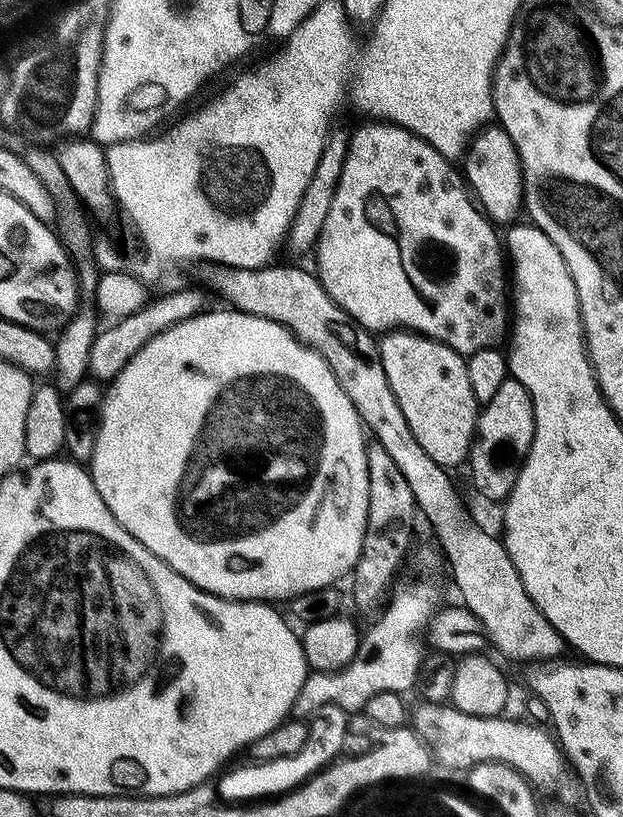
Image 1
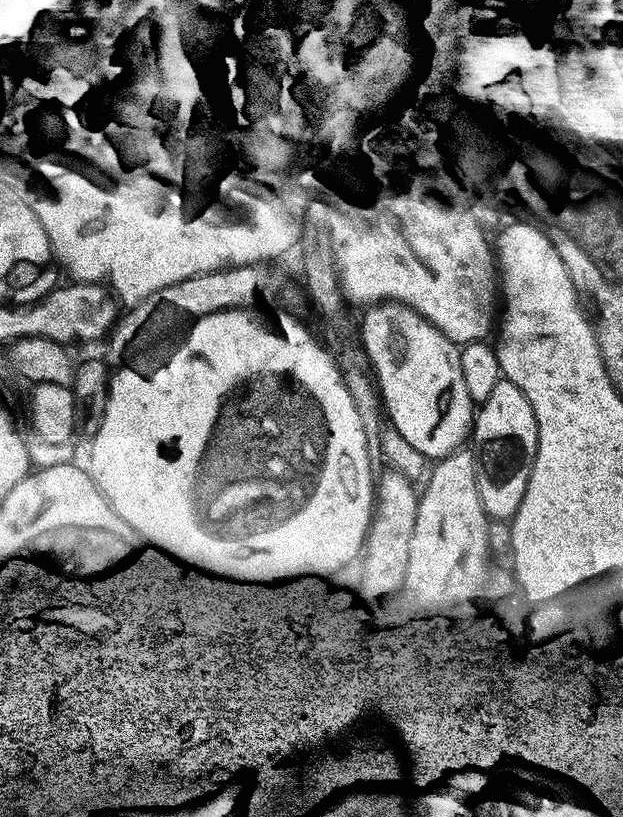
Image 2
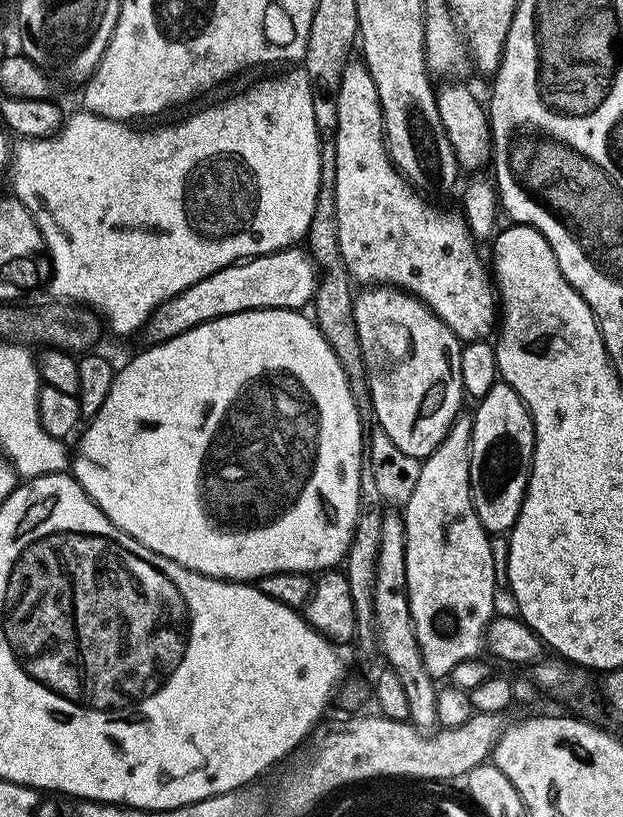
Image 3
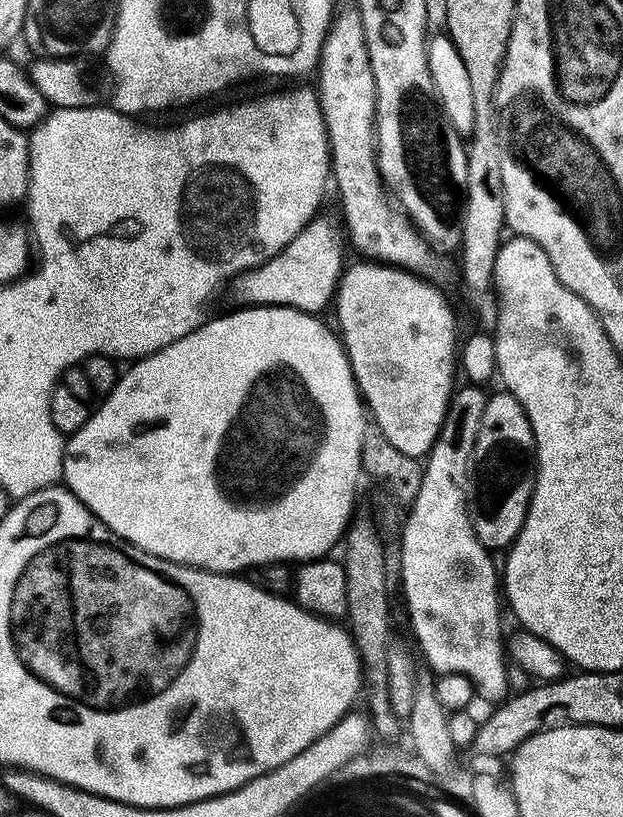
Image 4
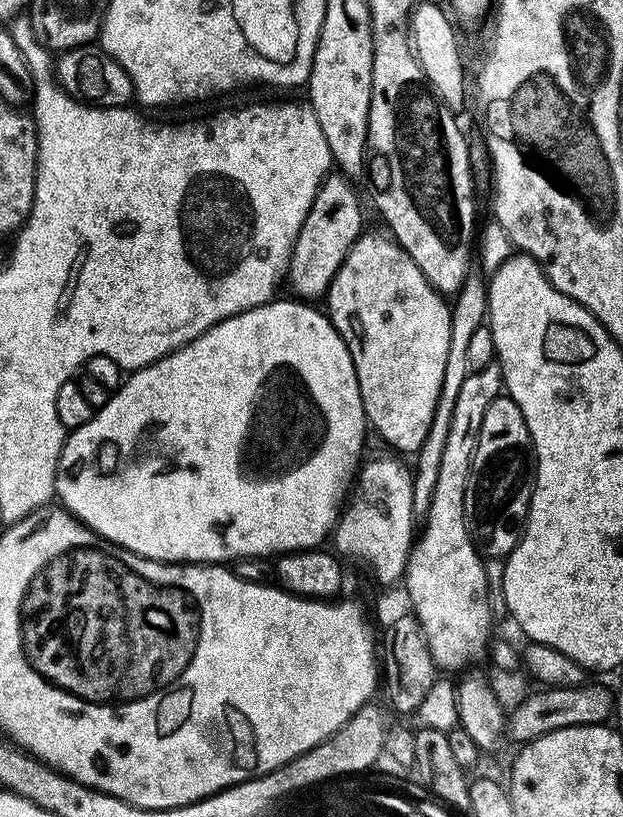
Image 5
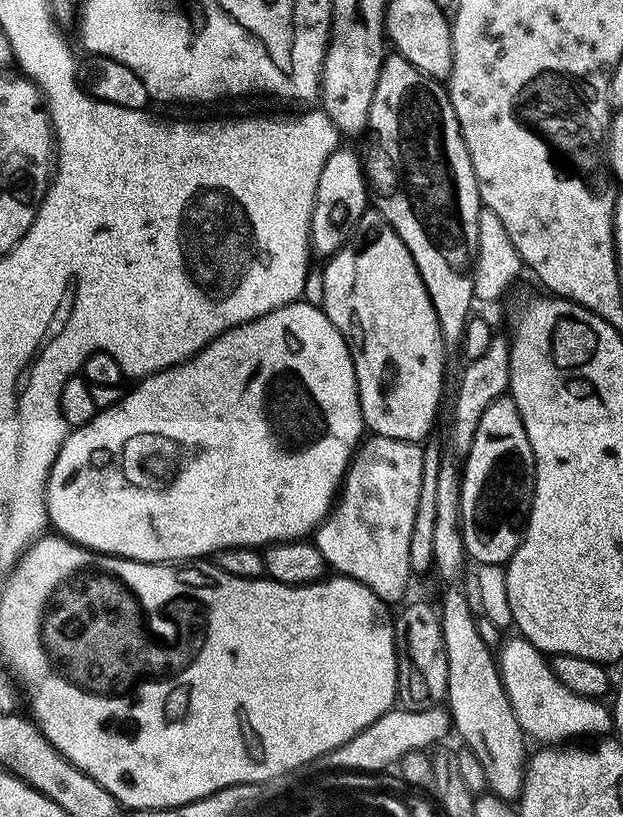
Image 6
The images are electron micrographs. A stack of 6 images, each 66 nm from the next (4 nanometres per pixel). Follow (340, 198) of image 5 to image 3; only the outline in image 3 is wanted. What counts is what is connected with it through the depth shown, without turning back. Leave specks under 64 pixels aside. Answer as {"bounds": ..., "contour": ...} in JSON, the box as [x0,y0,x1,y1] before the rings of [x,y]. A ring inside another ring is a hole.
{"bounds":[142,246,318,345],"contour":[[[289,246],[278,252],[271,252],[269,256],[254,256],[251,260],[242,260],[239,264],[231,264],[206,278],[202,282],[196,282],[166,302],[162,302],[152,312],[148,323],[142,329],[142,336],[148,339],[149,345],[160,344],[175,336],[181,336],[186,330],[190,330],[199,324],[205,324],[211,320],[217,320],[230,314],[239,312],[253,312],[254,310],[266,310],[267,308],[290,308],[304,310],[313,303],[318,281],[318,267],[309,251],[300,246]]]}

